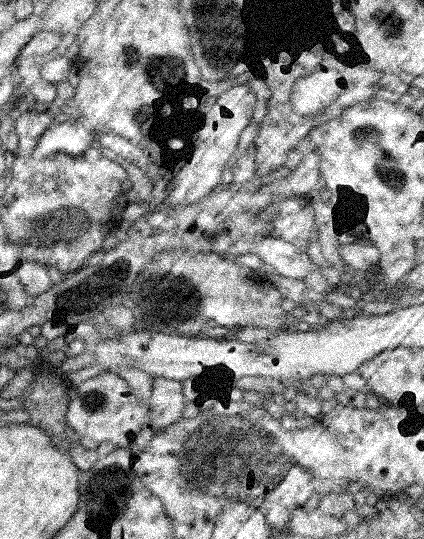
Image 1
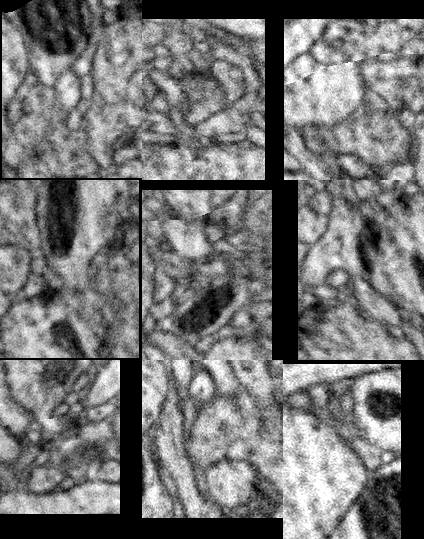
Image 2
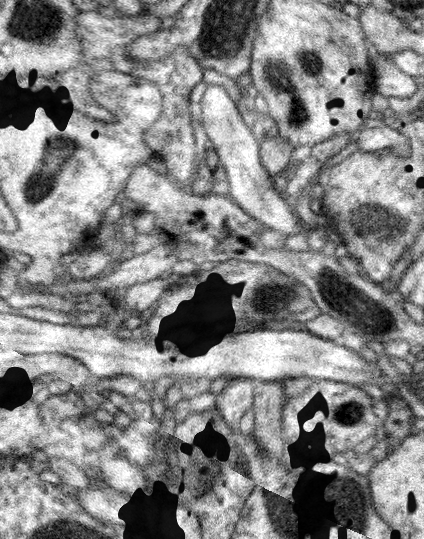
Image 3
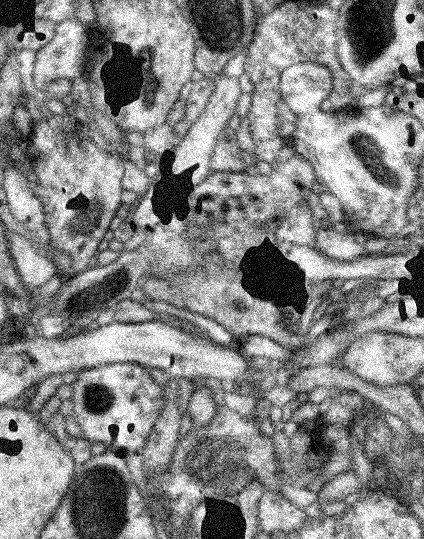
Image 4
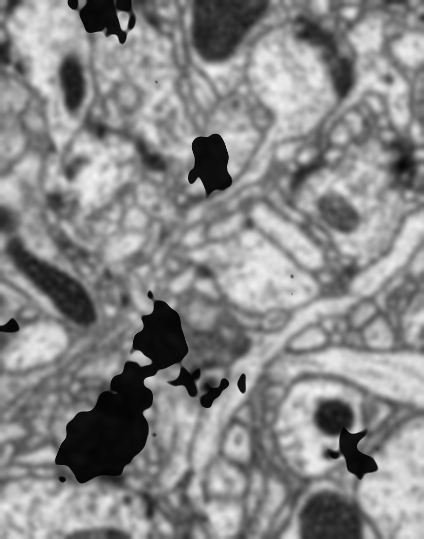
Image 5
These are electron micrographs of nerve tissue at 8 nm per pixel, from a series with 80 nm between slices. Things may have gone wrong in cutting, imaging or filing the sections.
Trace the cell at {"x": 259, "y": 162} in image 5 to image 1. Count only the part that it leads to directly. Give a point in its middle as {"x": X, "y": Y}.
{"x": 136, "y": 68}

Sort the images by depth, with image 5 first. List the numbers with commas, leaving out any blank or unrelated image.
5, 2, 4, 3, 1

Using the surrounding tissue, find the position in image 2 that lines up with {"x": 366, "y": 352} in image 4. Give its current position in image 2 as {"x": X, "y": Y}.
{"x": 233, "y": 359}

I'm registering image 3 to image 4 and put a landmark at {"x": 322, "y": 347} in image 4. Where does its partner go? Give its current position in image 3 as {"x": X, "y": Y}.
{"x": 113, "y": 352}

